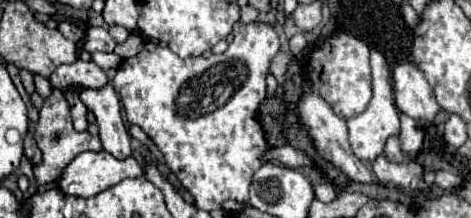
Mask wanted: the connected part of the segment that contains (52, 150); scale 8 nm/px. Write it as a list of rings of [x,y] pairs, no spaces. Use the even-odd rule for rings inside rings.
[[[53,89],[51,97],[45,99],[41,111],[39,111],[39,123],[37,123],[37,129],[35,129],[35,139],[37,139],[37,145],[39,149],[43,151],[43,163],[33,167],[33,173],[37,177],[37,181],[41,185],[45,183],[53,183],[61,171],[83,151],[101,151],[101,141],[99,137],[93,137],[89,133],[79,133],[73,129],[73,123],[71,123],[71,109],[69,109],[69,103],[63,95],[63,91],[59,89]]]

